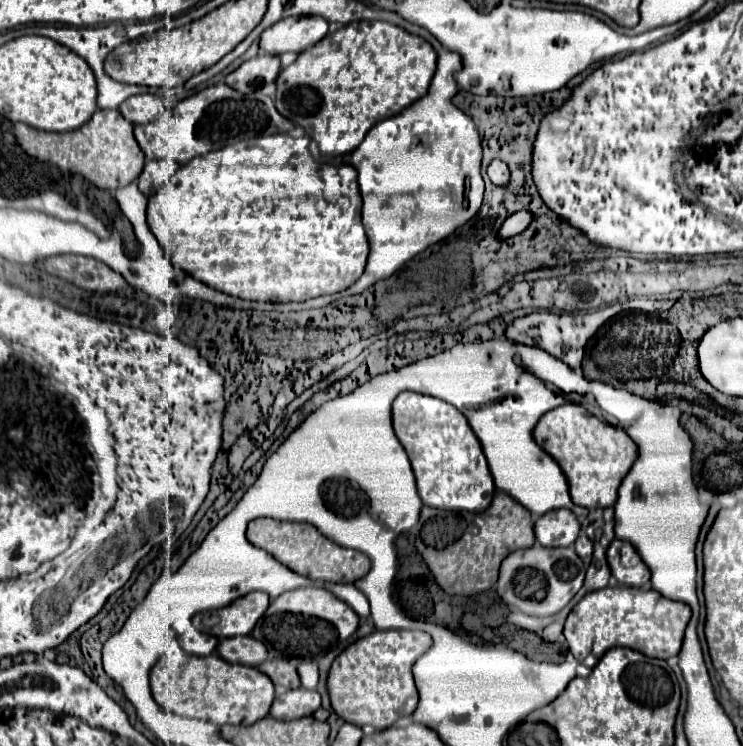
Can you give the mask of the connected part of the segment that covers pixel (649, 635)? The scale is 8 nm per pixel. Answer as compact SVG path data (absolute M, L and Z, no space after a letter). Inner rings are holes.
M614 586L590 592L572 608L564 624L564 638L574 658L588 668L594 668L602 654L614 646L626 646L650 658L668 660L680 652L688 620L690 606L684 602L668 600L656 590Z

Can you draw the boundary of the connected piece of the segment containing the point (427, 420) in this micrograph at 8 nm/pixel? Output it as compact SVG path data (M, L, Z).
M402 392L392 404L392 422L410 458L418 496L426 506L454 512L484 512L490 506L494 482L486 456L466 418L454 406L426 394Z

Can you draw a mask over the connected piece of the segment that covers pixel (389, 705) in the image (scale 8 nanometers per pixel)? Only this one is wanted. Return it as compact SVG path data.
M376 630L332 662L328 674L328 694L334 712L354 726L370 724L376 730L392 726L396 720L410 716L418 704L418 692L412 678L414 662L432 646L432 638L420 630Z

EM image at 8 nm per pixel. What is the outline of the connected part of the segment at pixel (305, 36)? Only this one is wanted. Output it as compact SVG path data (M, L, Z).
M292 16L272 24L272 28L260 36L260 48L272 56L280 56L284 52L300 54L326 34L328 22L322 16Z

